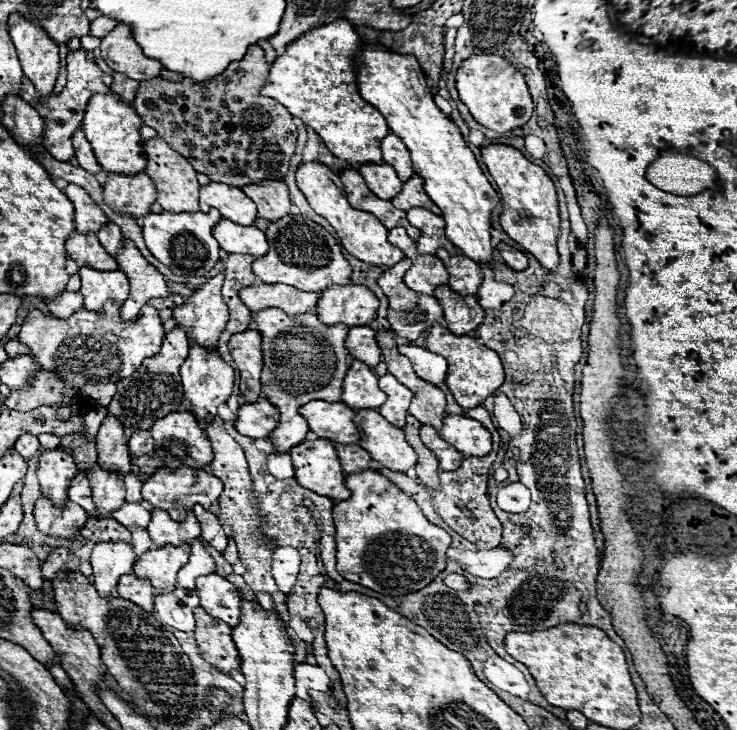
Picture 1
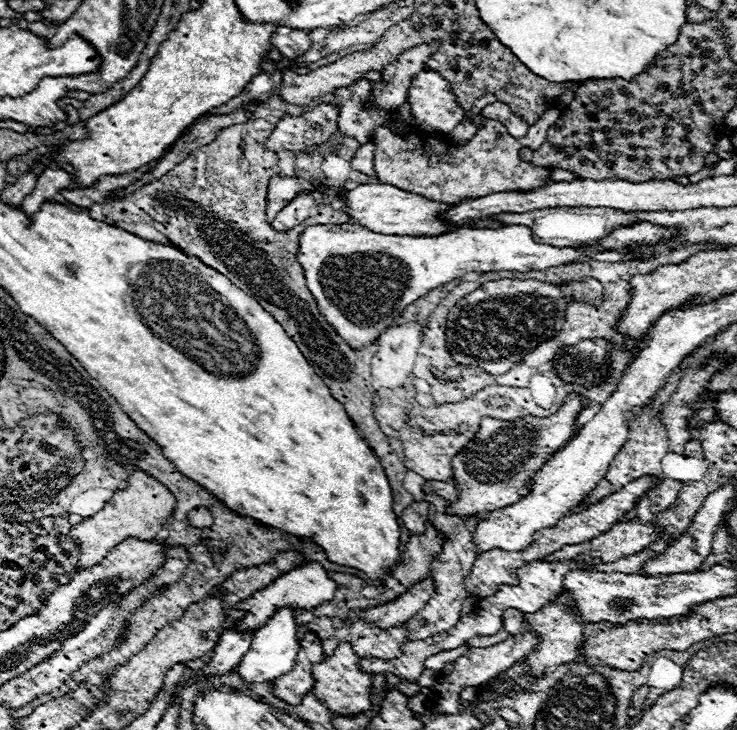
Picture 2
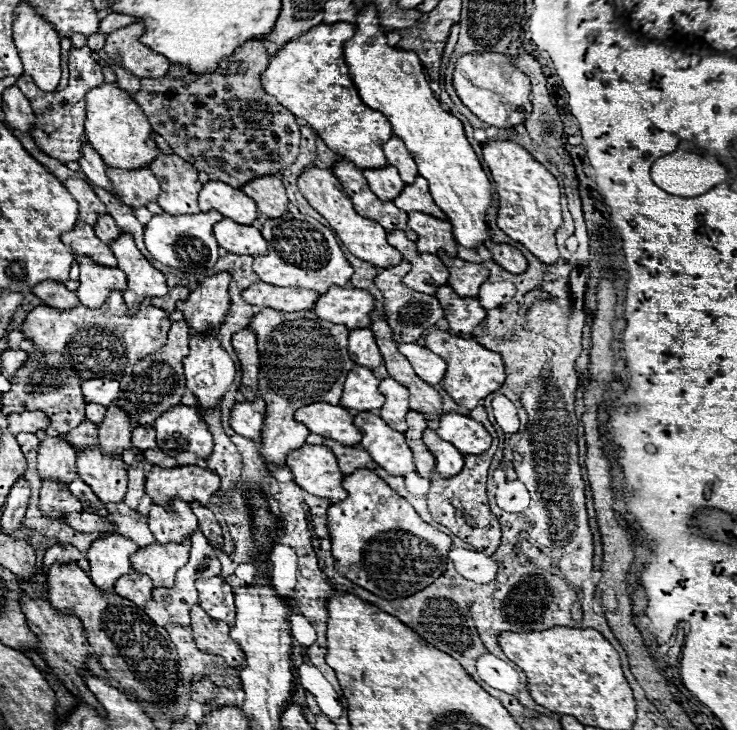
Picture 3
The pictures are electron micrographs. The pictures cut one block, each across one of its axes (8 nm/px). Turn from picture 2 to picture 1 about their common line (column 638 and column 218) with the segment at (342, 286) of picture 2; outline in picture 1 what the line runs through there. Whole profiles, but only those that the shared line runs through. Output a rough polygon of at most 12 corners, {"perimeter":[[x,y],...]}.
{"perimeter":[[220,220],[212,236],[228,254],[264,256],[268,242],[256,226]]}

